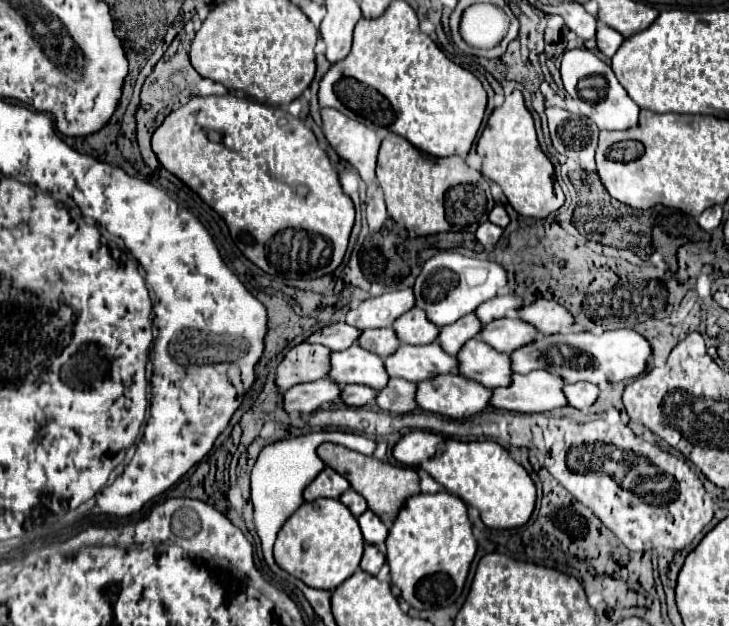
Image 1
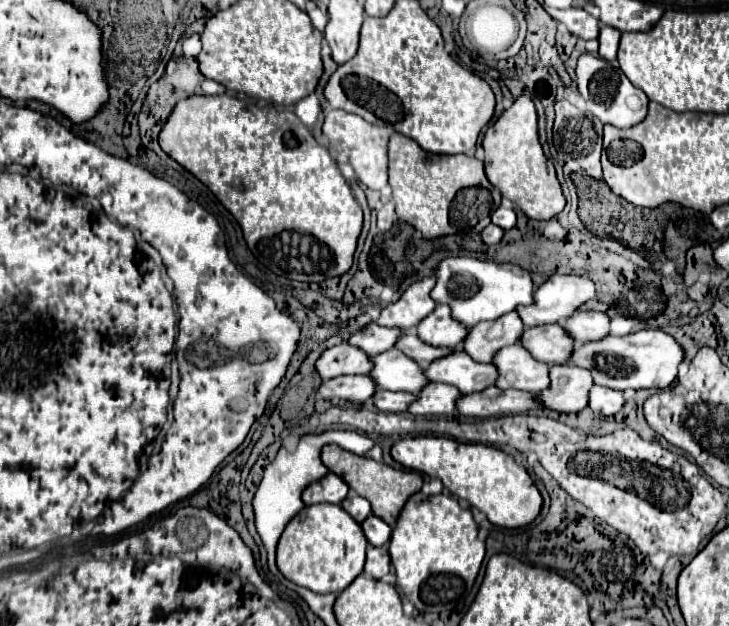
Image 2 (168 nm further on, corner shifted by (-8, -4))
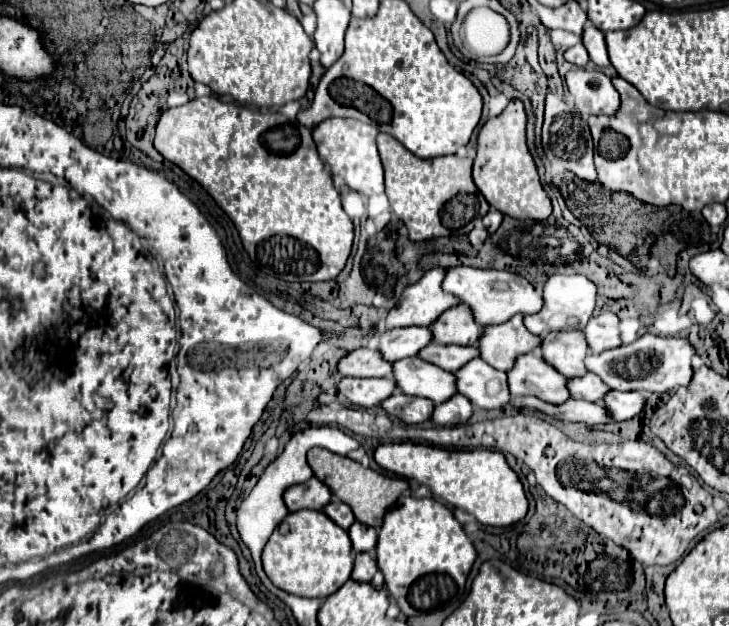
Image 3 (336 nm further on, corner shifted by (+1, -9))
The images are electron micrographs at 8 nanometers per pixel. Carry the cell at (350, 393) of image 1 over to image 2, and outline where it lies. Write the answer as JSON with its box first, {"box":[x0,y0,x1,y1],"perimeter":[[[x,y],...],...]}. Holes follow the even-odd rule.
{"box":[374,391,418,413],"perimeter":[[[376,391],[374,395],[374,405],[380,409],[380,411],[388,411],[388,413],[406,413],[408,407],[416,401],[418,397],[412,393],[394,393],[394,391]]]}

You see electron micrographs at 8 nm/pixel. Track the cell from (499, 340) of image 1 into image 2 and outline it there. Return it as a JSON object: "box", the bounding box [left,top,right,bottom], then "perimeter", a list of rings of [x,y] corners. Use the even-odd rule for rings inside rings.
{"box":[522,325,574,365],"perimeter":[[[540,325],[526,329],[522,335],[522,345],[534,353],[538,361],[548,365],[566,365],[570,361],[570,351],[574,351],[574,339],[560,325]]]}

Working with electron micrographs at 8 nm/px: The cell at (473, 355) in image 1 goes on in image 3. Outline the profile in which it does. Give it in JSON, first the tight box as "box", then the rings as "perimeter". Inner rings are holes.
{"box":[507,350,569,404],"perimeter":[[[537,350],[517,356],[513,368],[507,372],[507,386],[511,396],[531,394],[551,404],[563,404],[569,398],[565,376],[553,370]]]}

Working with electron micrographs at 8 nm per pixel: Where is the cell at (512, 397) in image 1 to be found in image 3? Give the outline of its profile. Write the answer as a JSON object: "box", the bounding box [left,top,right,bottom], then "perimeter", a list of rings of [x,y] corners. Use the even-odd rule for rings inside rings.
{"box":[567,372,609,402],"perimeter":[[[587,372],[581,378],[567,378],[567,390],[573,400],[597,402],[609,388],[593,372]]]}

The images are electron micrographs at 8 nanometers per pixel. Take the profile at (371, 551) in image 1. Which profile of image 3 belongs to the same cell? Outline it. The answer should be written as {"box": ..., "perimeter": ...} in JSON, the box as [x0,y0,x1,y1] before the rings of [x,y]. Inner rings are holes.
{"box":[351,552,377,582],"perimeter":[[[373,552],[355,554],[355,566],[353,566],[353,574],[351,574],[353,580],[371,582],[375,572],[377,572],[377,560],[375,560]]]}

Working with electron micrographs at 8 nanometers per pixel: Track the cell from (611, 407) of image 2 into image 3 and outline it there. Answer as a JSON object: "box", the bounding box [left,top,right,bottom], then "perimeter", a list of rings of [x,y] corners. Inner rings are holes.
{"box":[597,390,645,422],"perimeter":[[[609,390],[597,404],[603,406],[613,420],[621,422],[621,420],[629,420],[637,416],[645,406],[645,398],[639,392]]]}

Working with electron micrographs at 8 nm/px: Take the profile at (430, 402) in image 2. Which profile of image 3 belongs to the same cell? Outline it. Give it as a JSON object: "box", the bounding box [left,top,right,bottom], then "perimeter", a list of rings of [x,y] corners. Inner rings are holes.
{"box":[431,394,473,426],"perimeter":[[[453,394],[447,402],[435,404],[431,420],[437,426],[455,426],[455,424],[463,424],[469,420],[473,408],[467,402],[467,398],[463,394]]]}

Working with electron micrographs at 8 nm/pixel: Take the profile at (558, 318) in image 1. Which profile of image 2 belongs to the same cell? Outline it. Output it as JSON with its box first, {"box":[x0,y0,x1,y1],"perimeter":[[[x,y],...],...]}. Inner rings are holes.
{"box":[564,311,610,345],"perimeter":[[[578,311],[568,319],[564,327],[574,337],[574,341],[582,345],[586,341],[600,341],[606,337],[610,331],[610,317],[596,311]]]}

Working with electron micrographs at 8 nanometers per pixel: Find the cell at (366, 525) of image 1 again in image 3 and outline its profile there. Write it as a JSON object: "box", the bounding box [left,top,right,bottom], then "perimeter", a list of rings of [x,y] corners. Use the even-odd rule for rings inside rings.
{"box":[347,522,377,552],"perimeter":[[[355,522],[347,532],[349,532],[349,538],[351,538],[355,552],[369,552],[377,544],[377,532],[371,526]]]}

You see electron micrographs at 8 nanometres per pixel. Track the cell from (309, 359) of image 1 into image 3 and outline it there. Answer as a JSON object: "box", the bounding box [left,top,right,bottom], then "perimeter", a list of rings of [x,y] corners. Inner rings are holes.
{"box":[337,348,391,378],"perimeter":[[[359,348],[339,360],[337,372],[355,378],[391,378],[391,362],[385,362],[377,350]]]}

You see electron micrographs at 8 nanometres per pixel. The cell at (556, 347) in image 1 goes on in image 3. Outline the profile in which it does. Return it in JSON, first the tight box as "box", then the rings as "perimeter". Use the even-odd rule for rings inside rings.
{"box":[585,334,695,392],"perimeter":[[[643,334],[637,342],[623,344],[601,354],[587,354],[585,368],[597,374],[609,388],[621,392],[669,392],[679,386],[687,386],[691,378],[691,356],[695,350],[687,340],[681,338],[661,338],[655,334]]]}

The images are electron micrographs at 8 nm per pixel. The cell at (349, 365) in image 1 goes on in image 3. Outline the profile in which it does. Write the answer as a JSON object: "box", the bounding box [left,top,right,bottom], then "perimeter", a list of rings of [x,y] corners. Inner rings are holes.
{"box":[393,358,455,404],"perimeter":[[[403,358],[393,362],[393,378],[397,390],[407,396],[429,398],[435,404],[453,396],[455,376],[421,358]]]}

